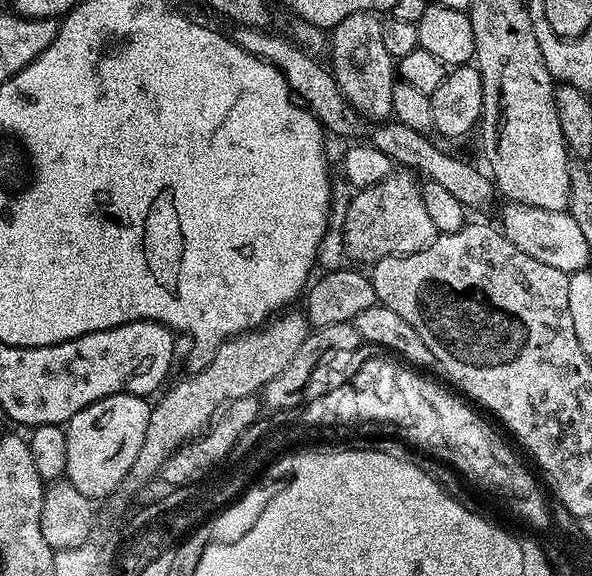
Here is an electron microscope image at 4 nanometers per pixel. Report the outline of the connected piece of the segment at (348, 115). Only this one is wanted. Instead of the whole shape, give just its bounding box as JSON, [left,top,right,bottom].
[230,27,362,136]

